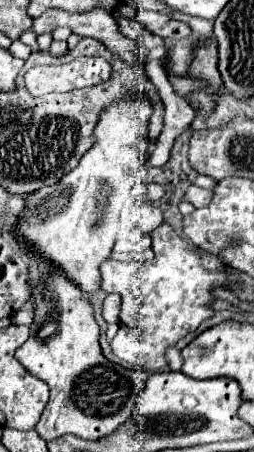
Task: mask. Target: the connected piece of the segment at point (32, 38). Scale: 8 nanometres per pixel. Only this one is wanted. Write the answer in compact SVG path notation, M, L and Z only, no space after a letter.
M25 31L19 38L20 41L24 42L25 44L28 44L32 48L33 53L43 53L43 54L49 54L53 56L53 54L50 54L49 50L42 50L38 46L37 43L37 35L33 31Z

